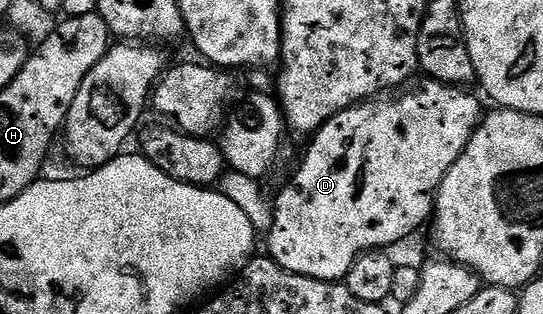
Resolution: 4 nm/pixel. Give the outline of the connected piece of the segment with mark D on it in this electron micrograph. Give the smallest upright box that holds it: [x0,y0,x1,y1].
[265,79,485,282]

